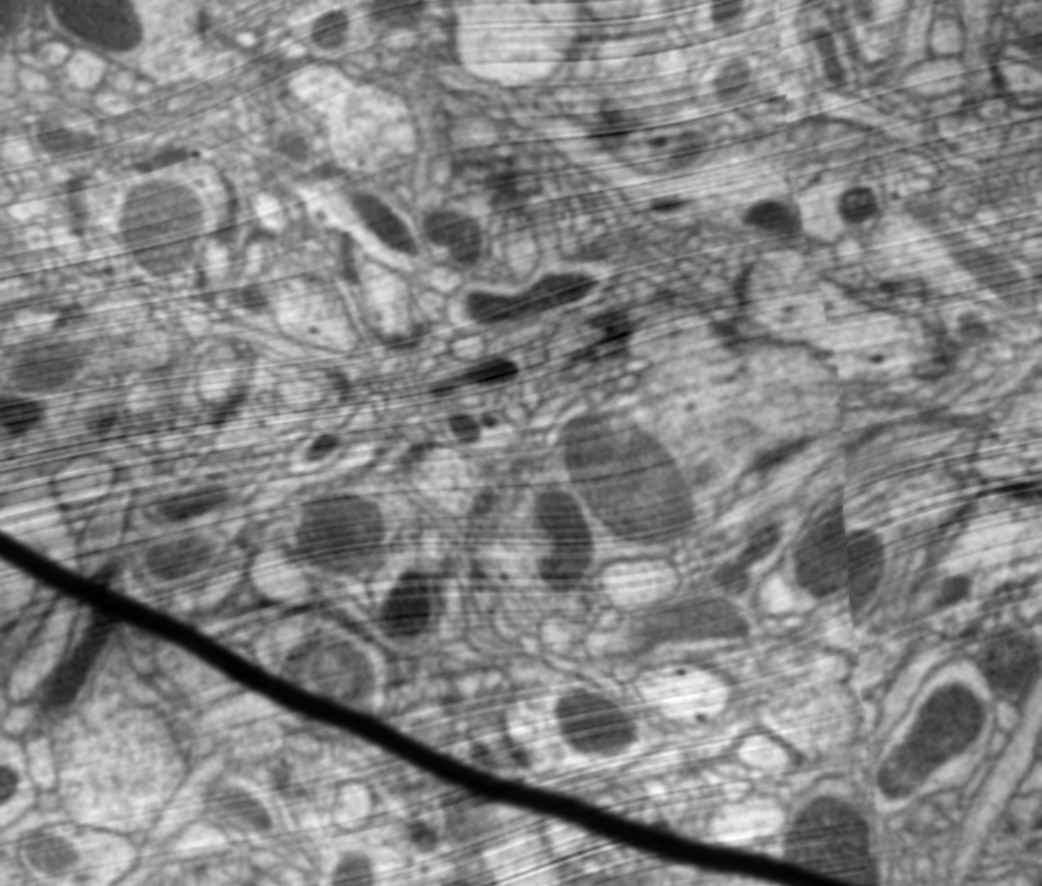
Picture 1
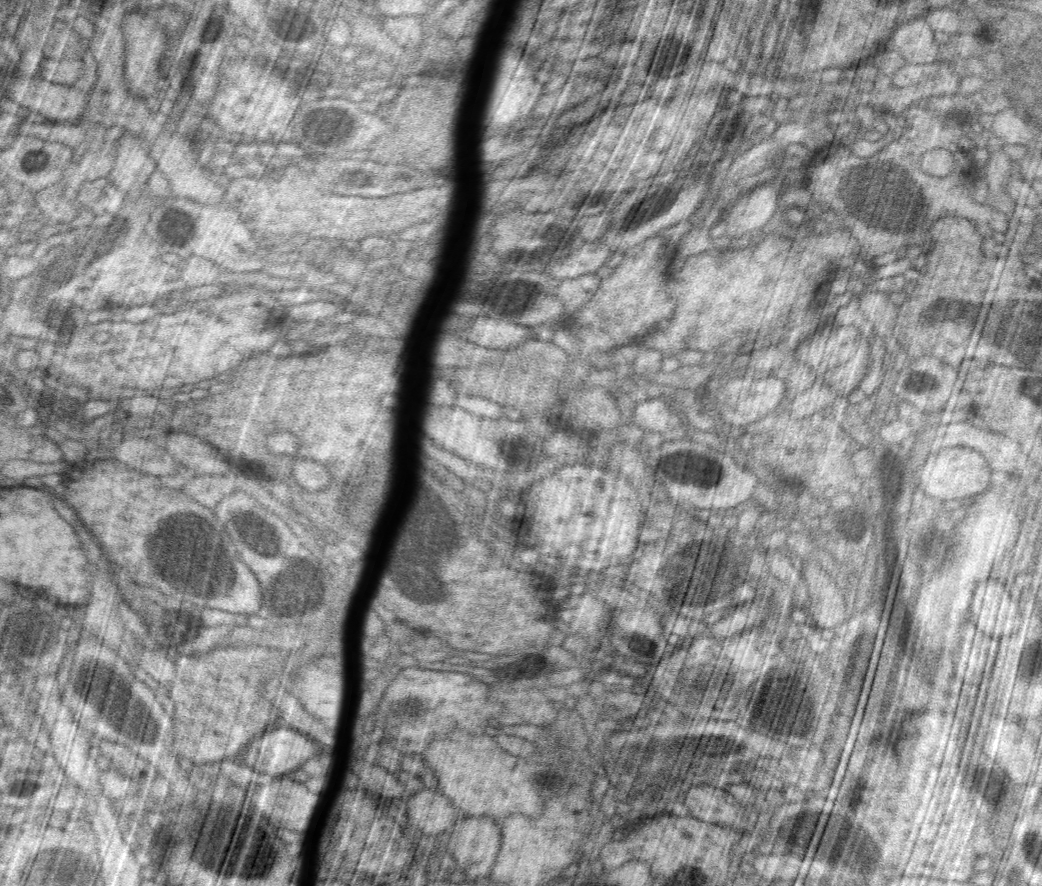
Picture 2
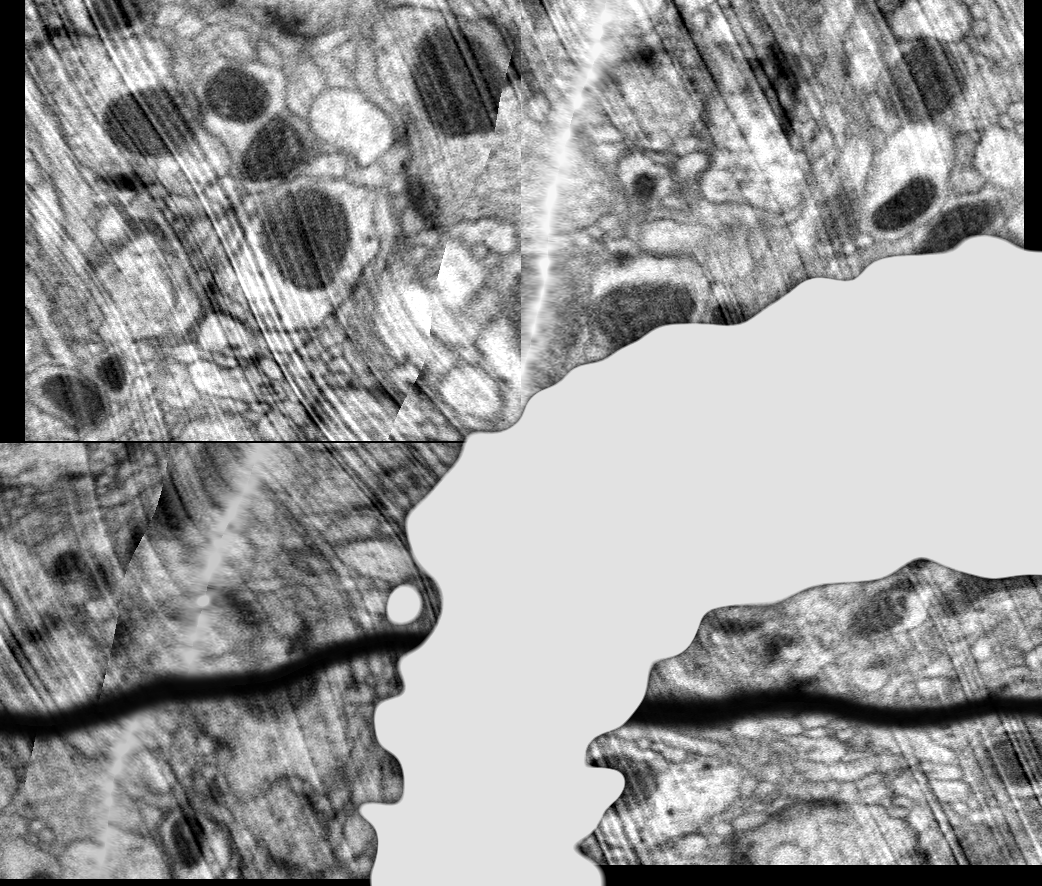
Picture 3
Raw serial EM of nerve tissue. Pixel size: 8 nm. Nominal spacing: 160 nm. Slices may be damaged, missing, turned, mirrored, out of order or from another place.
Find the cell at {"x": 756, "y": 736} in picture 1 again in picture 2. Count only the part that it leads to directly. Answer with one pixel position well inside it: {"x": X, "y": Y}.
{"x": 275, "y": 754}

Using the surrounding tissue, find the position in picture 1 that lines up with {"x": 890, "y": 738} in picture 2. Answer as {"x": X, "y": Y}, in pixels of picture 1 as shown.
{"x": 149, "y": 672}

